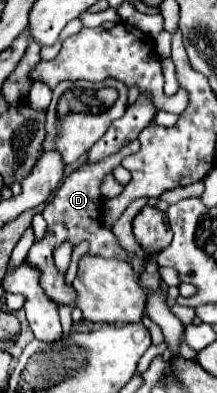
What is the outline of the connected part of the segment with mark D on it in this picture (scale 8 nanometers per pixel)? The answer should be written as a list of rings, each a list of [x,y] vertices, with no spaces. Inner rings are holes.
[[[136,139],[127,144],[121,151],[113,155],[109,155],[107,159],[103,159],[101,163],[95,163],[95,165],[85,165],[81,169],[77,169],[75,173],[71,173],[63,185],[57,189],[57,195],[51,199],[51,203],[45,205],[43,209],[43,217],[47,221],[47,233],[45,233],[45,239],[41,243],[35,243],[27,257],[25,257],[25,263],[35,267],[39,273],[41,273],[41,289],[45,291],[45,295],[55,301],[57,305],[73,305],[77,301],[77,291],[73,289],[73,285],[65,283],[65,275],[59,273],[59,269],[55,269],[55,261],[53,261],[53,251],[69,241],[73,247],[79,245],[81,241],[87,241],[89,243],[89,251],[87,255],[101,255],[105,259],[119,259],[119,261],[127,261],[131,263],[135,253],[129,253],[125,251],[121,245],[119,245],[119,239],[109,231],[109,229],[103,229],[103,217],[101,217],[101,183],[103,183],[103,177],[107,173],[111,173],[113,169],[121,164],[123,158],[136,153],[140,149],[140,142]]]

